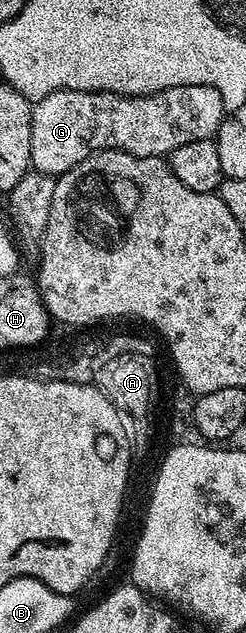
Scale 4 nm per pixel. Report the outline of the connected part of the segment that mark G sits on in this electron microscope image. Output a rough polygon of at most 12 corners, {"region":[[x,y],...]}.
{"region":[[211,85],[151,97],[57,89],[30,110],[33,172],[101,149],[165,158],[213,138]]}

